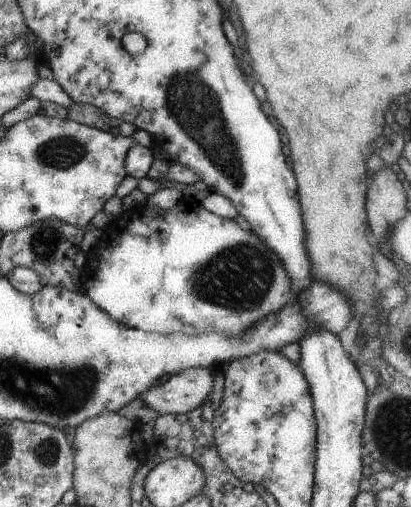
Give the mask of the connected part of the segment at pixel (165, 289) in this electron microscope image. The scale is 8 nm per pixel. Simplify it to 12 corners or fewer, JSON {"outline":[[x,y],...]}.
{"outline":[[199,200],[117,216],[81,291],[129,328],[241,336],[297,294]]}

